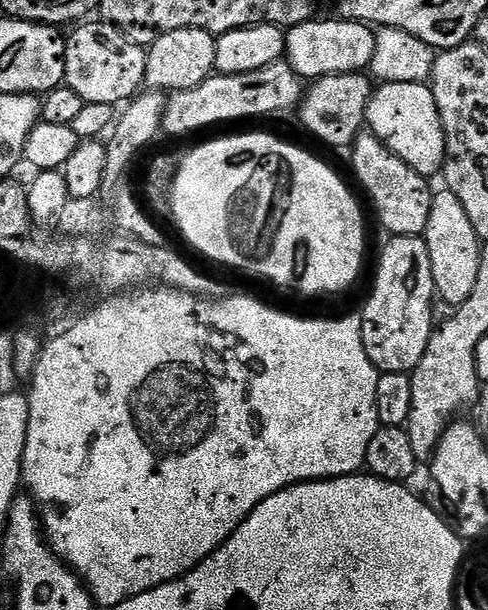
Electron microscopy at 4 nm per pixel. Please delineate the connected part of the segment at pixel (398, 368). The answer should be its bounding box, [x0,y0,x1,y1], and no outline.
[361,237,437,374]

